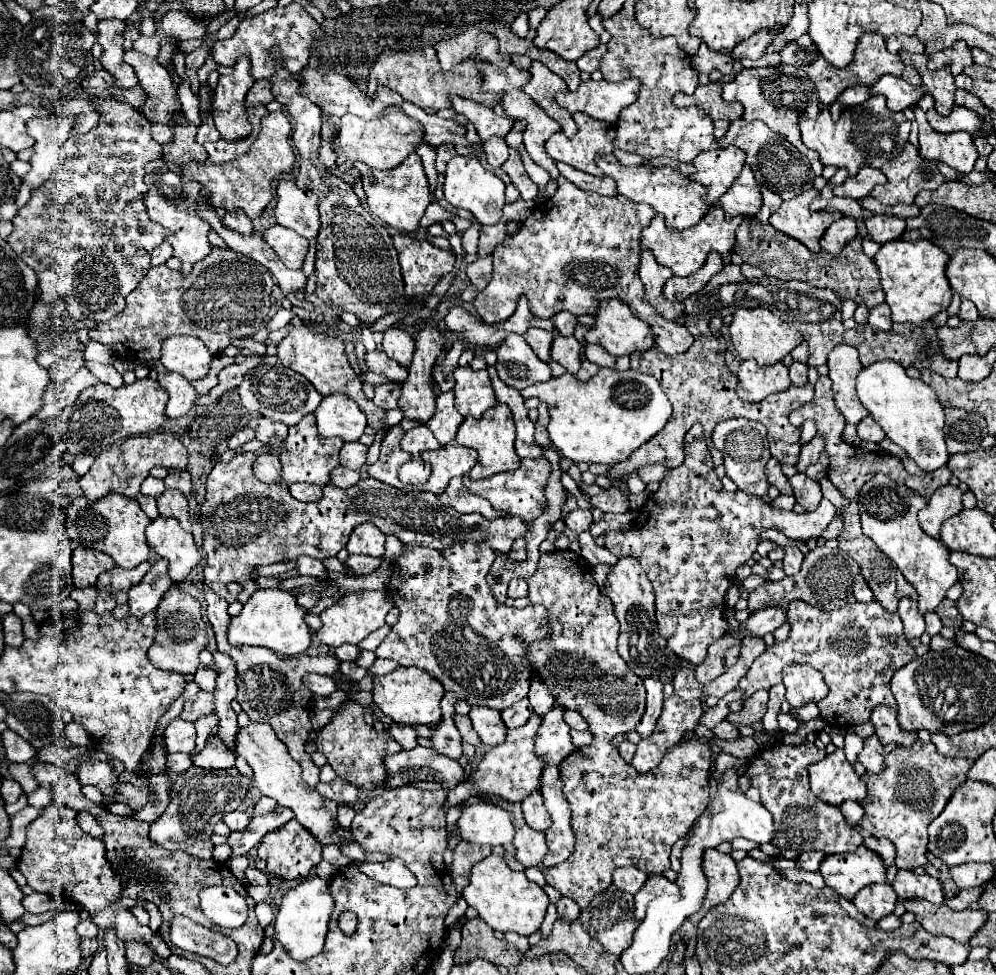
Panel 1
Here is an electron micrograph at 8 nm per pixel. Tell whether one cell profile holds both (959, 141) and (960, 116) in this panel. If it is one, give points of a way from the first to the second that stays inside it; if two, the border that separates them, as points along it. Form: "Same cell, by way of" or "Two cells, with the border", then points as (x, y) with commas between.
Two cells, with the border (915, 106), (923, 110), (929, 124), (931, 124), (932, 129), (936, 133), (950, 134), (951, 132), (965, 131), (973, 137)

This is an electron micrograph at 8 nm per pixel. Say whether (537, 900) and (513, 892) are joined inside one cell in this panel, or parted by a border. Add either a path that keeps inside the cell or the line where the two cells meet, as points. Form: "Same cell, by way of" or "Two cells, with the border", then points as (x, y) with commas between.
Same cell, by way of (525, 903)

